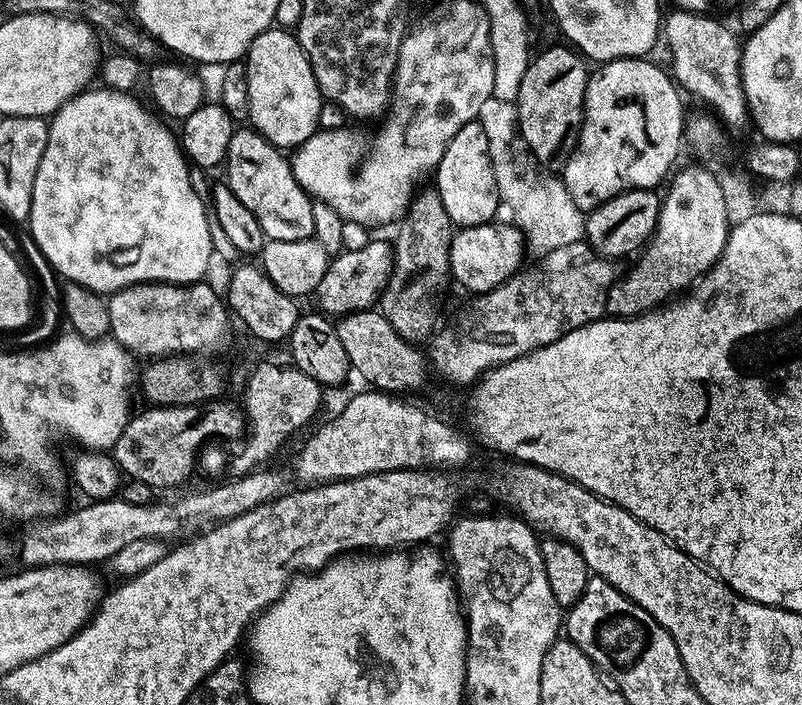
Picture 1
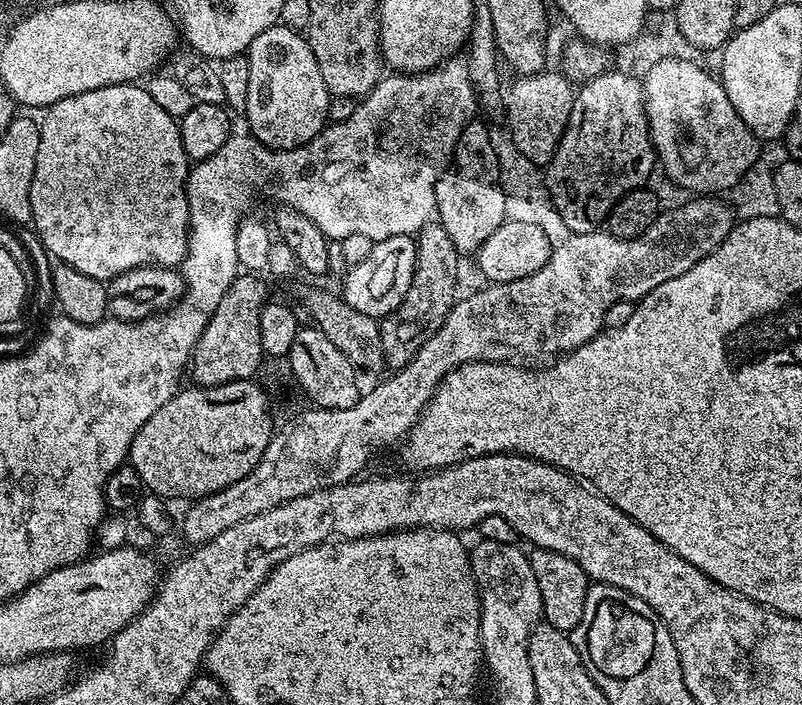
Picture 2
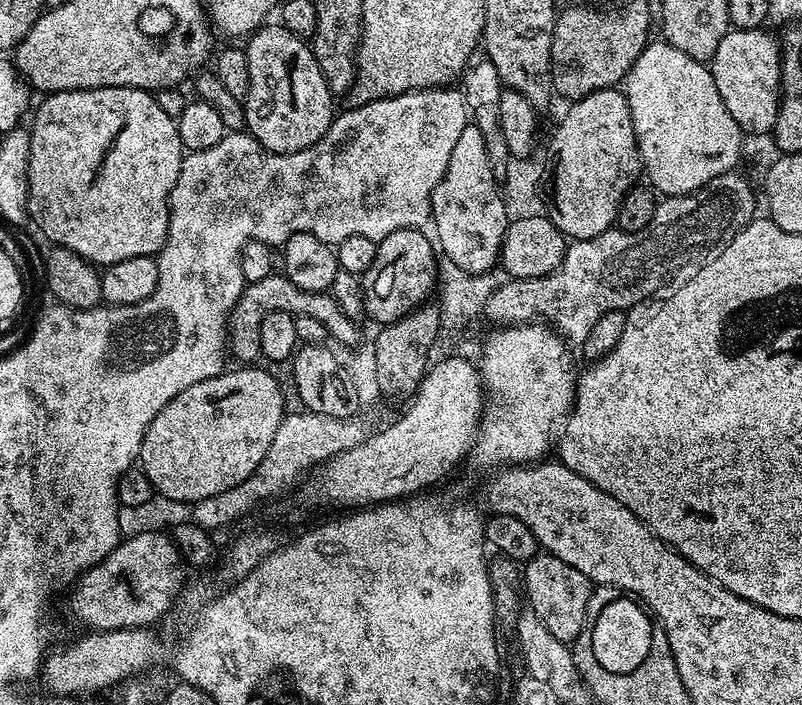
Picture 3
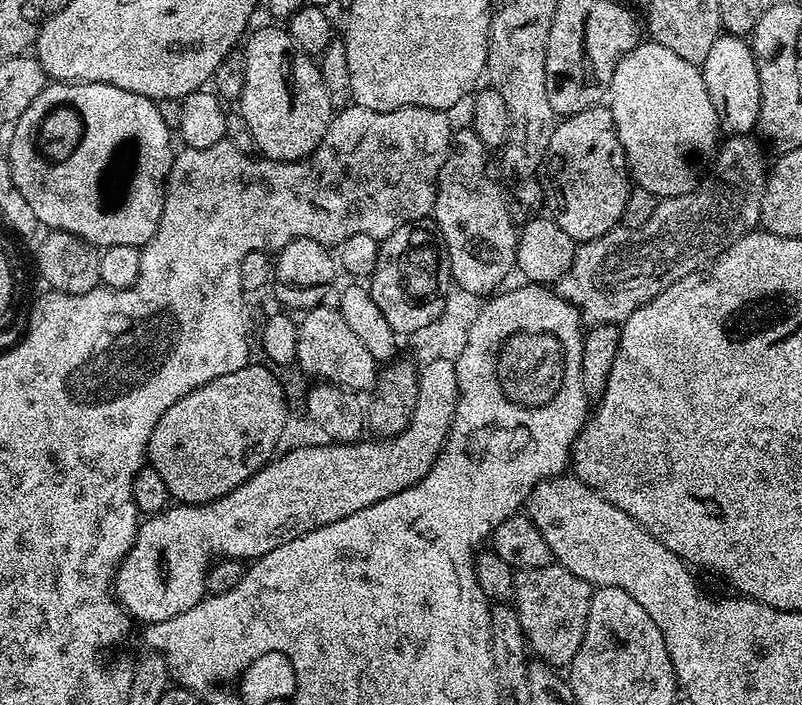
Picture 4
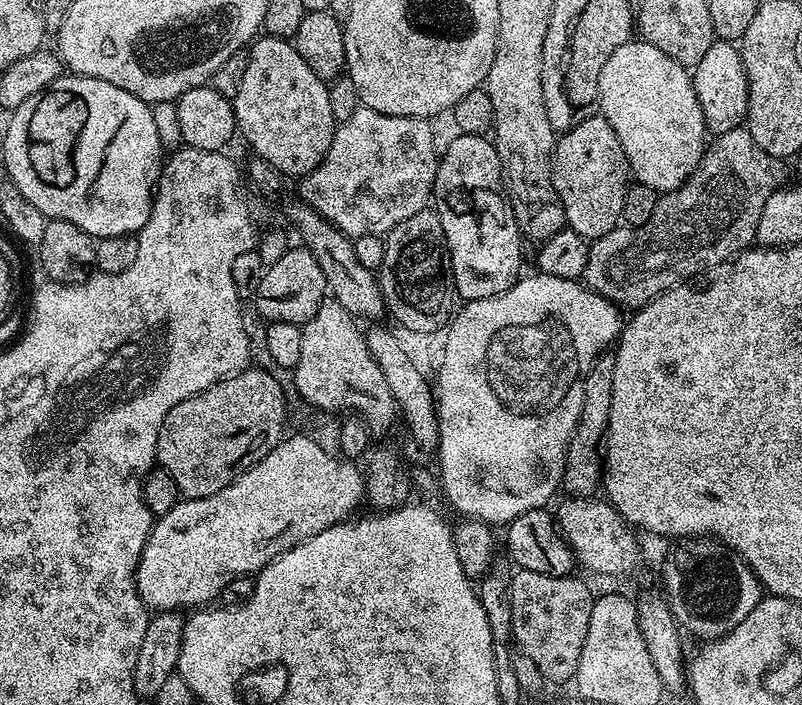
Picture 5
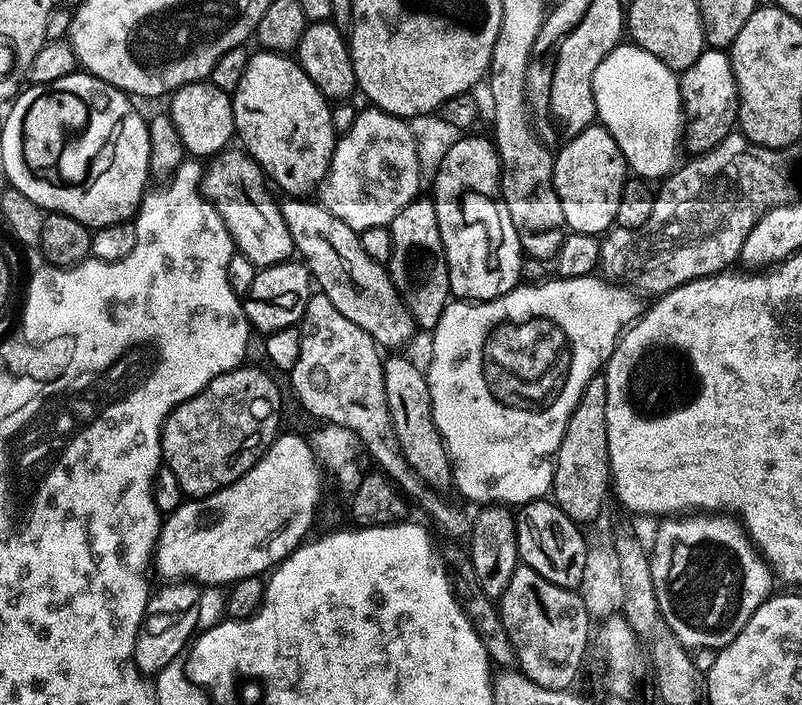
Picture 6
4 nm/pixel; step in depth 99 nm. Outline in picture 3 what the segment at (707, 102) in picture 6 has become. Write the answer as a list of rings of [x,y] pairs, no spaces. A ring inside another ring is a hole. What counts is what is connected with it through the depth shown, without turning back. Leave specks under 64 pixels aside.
[[[763,27],[729,30],[710,61],[714,86],[744,134],[771,133],[780,109],[780,42],[764,31]]]

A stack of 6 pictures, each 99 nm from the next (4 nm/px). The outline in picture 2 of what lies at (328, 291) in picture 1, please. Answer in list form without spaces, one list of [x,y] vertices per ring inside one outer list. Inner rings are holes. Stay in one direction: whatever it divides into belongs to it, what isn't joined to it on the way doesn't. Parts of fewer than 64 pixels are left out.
[[[411,235],[388,236],[385,240],[373,243],[370,255],[363,262],[347,269],[342,295],[347,304],[354,306],[354,310],[367,316],[383,318],[398,307],[402,298],[406,298],[406,290],[410,290],[415,269],[415,239]]]

